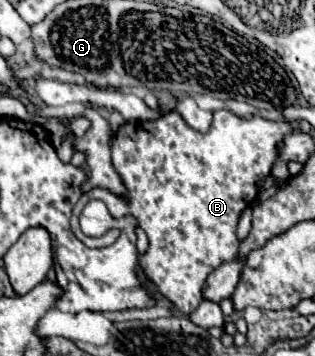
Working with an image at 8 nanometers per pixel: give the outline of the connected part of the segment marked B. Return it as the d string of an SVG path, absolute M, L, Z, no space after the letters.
M218 109L214 113L212 125L208 133L200 133L186 125L182 115L178 111L168 111L160 115L154 121L138 121L138 123L126 123L120 127L112 139L112 165L116 167L118 175L122 177L130 199L122 199L106 189L90 189L80 197L76 203L70 227L72 233L86 245L86 247L102 247L110 245L116 237L86 237L80 231L78 215L82 207L92 201L100 199L106 203L110 215L114 219L120 219L124 215L134 215L138 219L138 225L146 231L150 247L144 255L140 255L140 267L152 279L158 287L158 291L168 297L180 311L192 313L198 309L198 305L204 301L202 287L206 283L206 277L224 261L230 261L238 255L238 237L236 237L236 225L240 213L254 201L258 191L262 189L264 179L270 175L276 153L284 141L286 135L294 133L298 129L298 121L268 121L262 117L238 117L226 109Z

